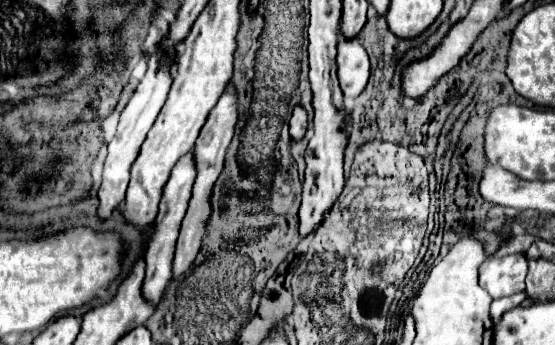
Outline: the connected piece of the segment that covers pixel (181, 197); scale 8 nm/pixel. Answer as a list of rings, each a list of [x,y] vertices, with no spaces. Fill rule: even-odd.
[[[192,152],[186,154],[184,158],[178,160],[178,164],[174,166],[168,184],[164,186],[164,196],[160,202],[160,212],[156,216],[154,222],[154,232],[146,250],[146,280],[144,280],[144,296],[152,302],[158,304],[162,298],[162,292],[166,288],[166,284],[172,278],[172,252],[176,252],[176,240],[178,240],[178,230],[180,230],[180,222],[184,218],[188,200],[190,200],[190,190],[196,178],[196,168],[194,168],[194,160],[192,160]]]

